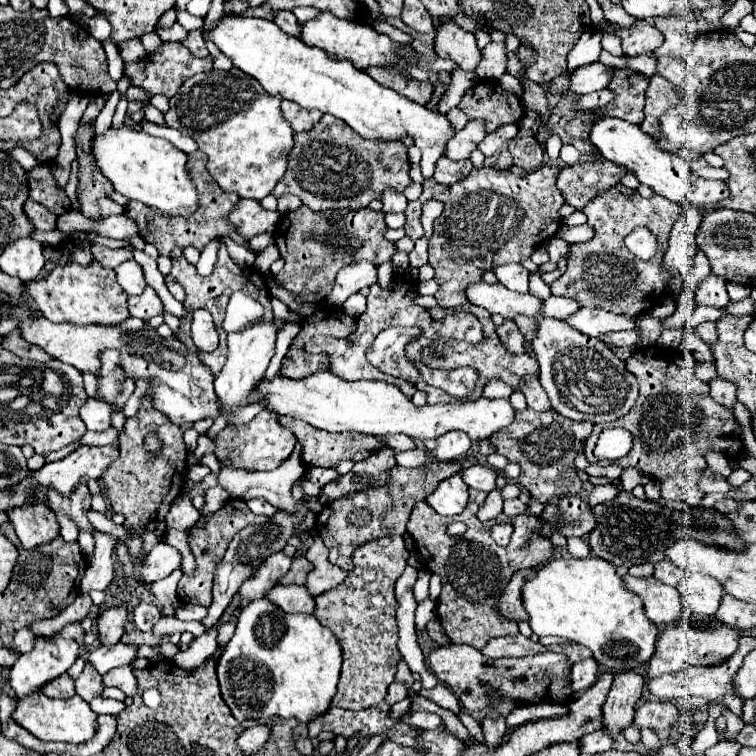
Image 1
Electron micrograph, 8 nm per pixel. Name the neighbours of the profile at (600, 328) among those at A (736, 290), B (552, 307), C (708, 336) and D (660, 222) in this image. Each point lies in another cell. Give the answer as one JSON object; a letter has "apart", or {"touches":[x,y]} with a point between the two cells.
{"A":"apart","B":{"touches":[573,313]},"C":"apart","D":{"touches":[610,311]}}

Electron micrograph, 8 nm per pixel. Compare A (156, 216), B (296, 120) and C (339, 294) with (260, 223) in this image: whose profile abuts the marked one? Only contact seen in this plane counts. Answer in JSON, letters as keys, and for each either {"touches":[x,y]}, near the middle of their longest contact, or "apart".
{"A":{"touches":[230,214]},"B":"apart","C":"apart"}

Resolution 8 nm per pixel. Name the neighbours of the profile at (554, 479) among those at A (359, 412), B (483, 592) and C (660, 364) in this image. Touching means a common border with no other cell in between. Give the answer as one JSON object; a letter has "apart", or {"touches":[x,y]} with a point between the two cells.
{"A":{"touches":[505,425]},"B":{"touches":[532,514]},"C":{"touches":[586,438]}}

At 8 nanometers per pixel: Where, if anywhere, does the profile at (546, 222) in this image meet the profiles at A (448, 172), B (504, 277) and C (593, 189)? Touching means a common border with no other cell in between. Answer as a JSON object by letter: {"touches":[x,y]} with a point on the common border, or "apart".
{"A":{"touches":[454,182]},"B":{"touches":[506,263]},"C":{"touches":[558,187]}}

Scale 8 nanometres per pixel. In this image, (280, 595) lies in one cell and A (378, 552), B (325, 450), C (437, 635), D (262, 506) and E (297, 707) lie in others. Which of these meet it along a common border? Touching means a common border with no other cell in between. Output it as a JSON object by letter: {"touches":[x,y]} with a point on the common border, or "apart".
{"A":{"touches":[315,605]},"B":"apart","C":"apart","D":"apart","E":{"touches":[287,611]}}

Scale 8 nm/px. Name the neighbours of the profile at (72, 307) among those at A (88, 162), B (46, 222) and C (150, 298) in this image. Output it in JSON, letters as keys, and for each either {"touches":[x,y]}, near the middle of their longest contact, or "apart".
{"A":"apart","B":"apart","C":{"touches":[127,307]}}

